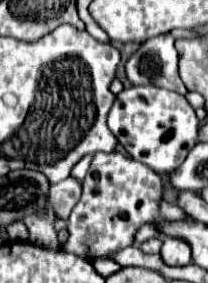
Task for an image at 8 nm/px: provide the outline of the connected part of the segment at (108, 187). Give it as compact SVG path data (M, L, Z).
M98 152L90 164L86 178L84 178L82 196L80 196L76 208L72 208L72 212L70 212L70 218L68 218L68 234L70 236L68 236L66 244L62 244L62 248L66 252L72 252L74 256L80 256L86 260L112 258L112 254L116 254L128 246L134 246L134 236L136 236L138 228L160 216L162 202L164 202L164 182L160 178L160 174L156 174L146 164L132 160L126 154Z

